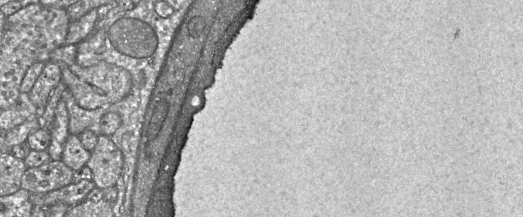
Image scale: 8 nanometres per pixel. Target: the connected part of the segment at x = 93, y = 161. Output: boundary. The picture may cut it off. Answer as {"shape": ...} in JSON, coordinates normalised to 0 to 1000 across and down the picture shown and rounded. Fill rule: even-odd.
{"shape":[[[187,622],[185,664],[174,696],[164,765],[176,793],[174,829],[184,862],[201,871],[220,857],[233,788],[233,700],[208,627]]]}

